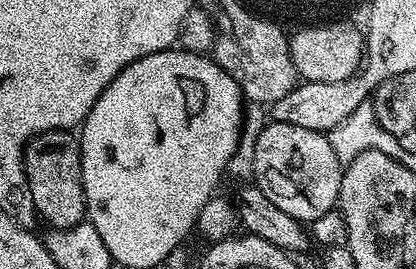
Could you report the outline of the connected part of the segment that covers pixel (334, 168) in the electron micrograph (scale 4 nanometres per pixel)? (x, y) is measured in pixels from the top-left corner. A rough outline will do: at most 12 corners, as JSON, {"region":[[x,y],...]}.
{"region":[[266,122],[255,186],[309,225],[338,206],[328,134]]}

